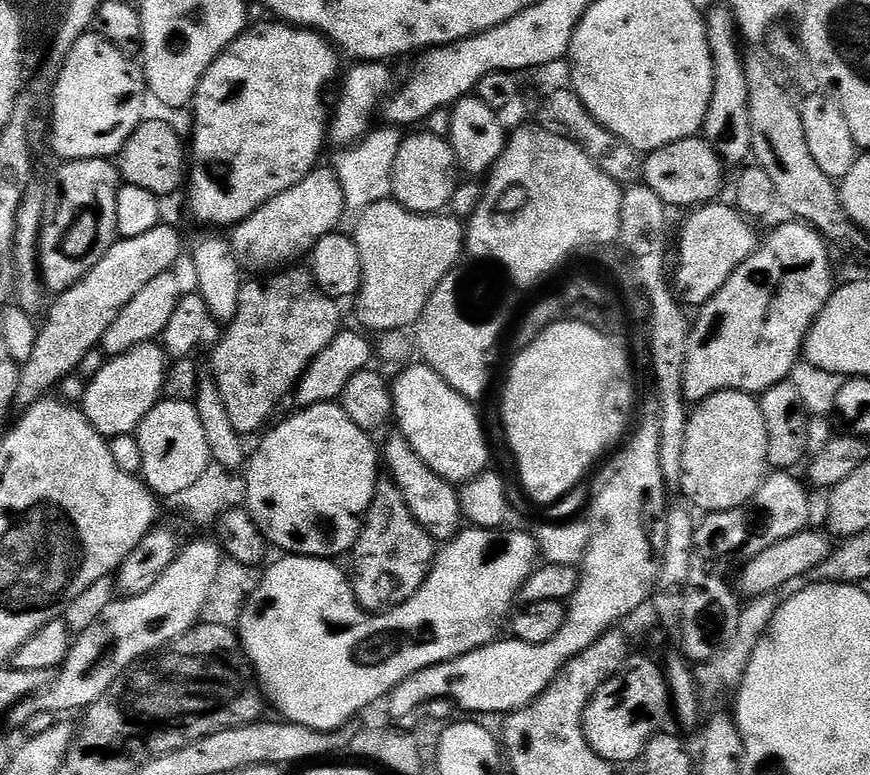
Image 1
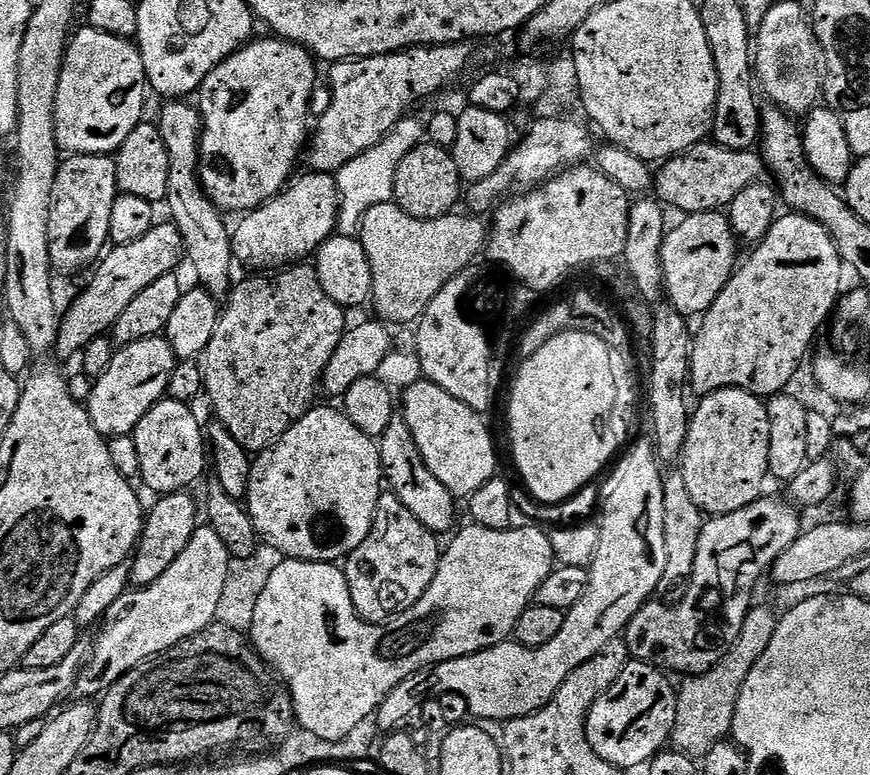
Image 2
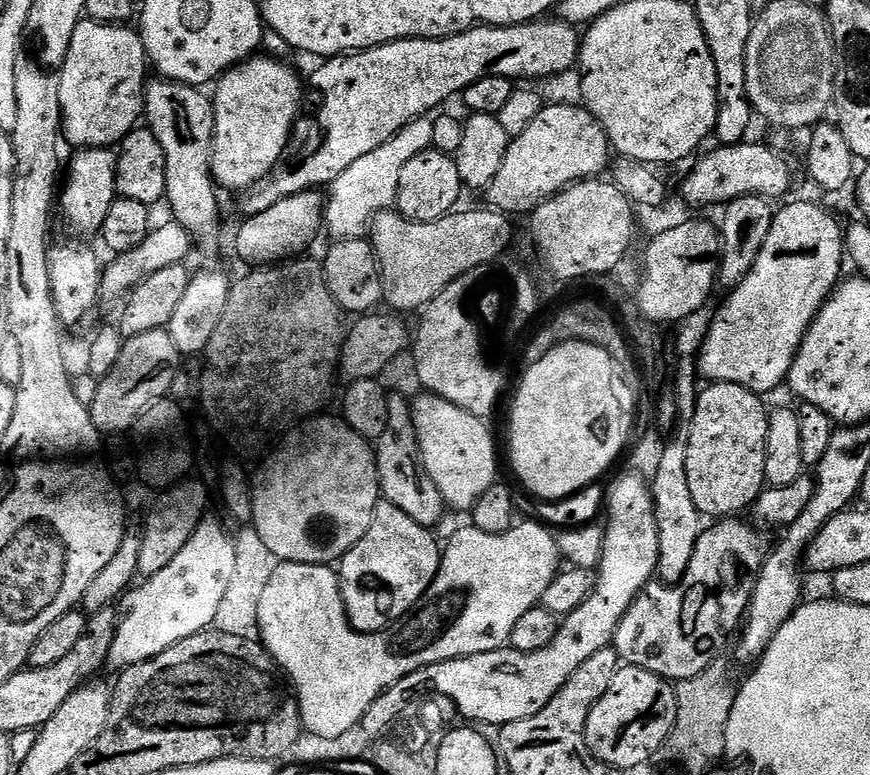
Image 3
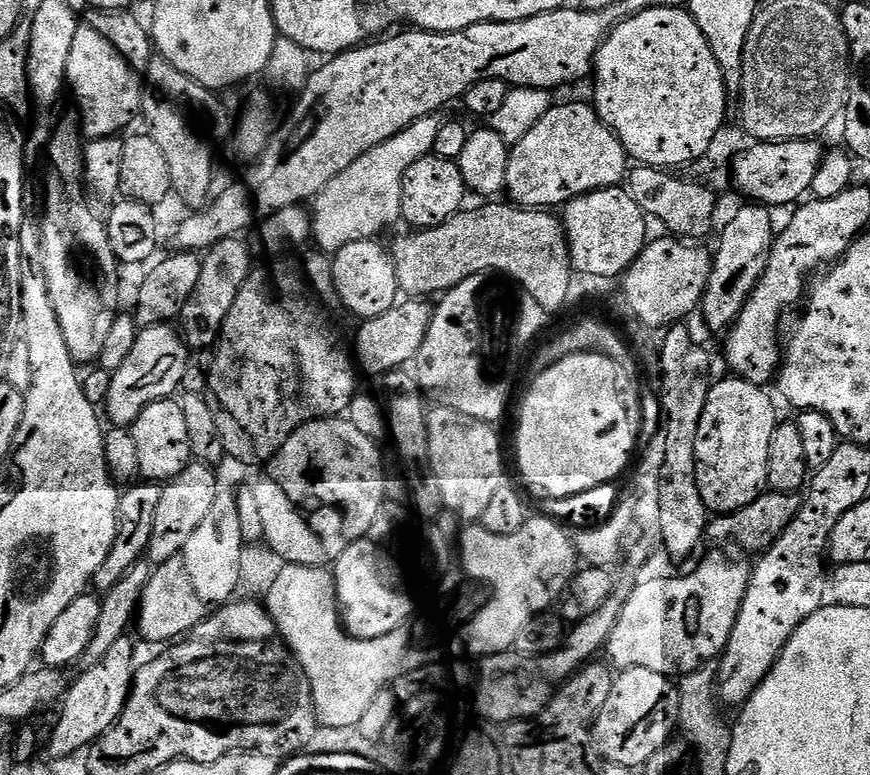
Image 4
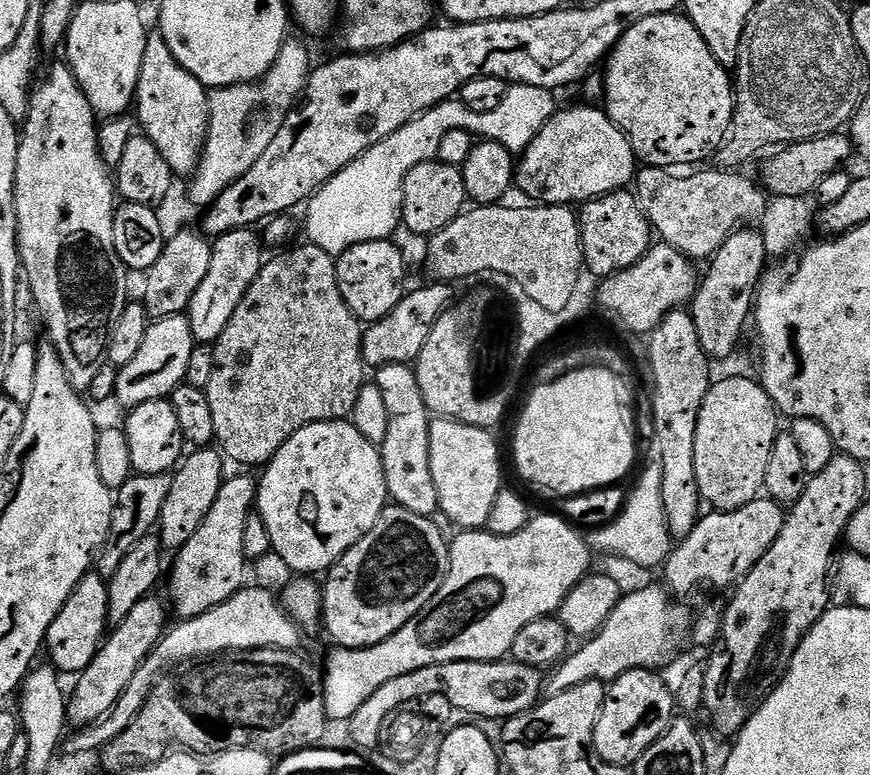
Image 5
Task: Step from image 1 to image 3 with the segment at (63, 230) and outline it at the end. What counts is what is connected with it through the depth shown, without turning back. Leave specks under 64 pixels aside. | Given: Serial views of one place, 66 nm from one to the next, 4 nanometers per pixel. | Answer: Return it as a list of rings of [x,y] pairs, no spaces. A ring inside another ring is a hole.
[[[111,147],[81,148],[71,154],[72,161],[66,164],[66,179],[58,196],[58,204],[64,207],[69,226],[77,232],[73,233],[80,238],[92,238],[88,236],[96,236],[101,231],[112,203],[117,199],[116,152]]]

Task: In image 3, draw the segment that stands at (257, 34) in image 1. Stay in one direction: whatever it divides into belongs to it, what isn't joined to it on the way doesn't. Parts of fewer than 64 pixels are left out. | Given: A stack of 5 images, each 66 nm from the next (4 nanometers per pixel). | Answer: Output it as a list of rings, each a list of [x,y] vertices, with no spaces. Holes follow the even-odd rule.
[[[253,54],[241,64],[224,73],[215,81],[216,96],[211,97],[214,110],[214,138],[212,139],[212,178],[221,189],[229,188],[235,194],[243,193],[262,178],[266,178],[284,159],[288,141],[294,135],[292,127],[300,116],[304,104],[304,84],[301,73],[291,63],[272,54]]]

